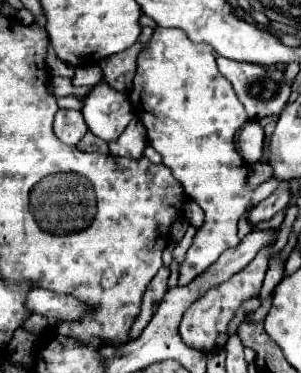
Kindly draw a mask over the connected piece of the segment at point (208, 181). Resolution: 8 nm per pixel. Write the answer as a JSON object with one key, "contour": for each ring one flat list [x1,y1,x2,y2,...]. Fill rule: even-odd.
{"contour":[[157,27,149,41,149,47,143,49,137,57,137,73,133,79,133,89,129,93,129,101,135,109,135,115,147,127,147,137,153,149,161,153,163,163,171,169,173,177,181,181,185,195,205,211,205,221,201,229,197,229,193,245,189,247,183,263,179,265,177,285,183,287,189,285,197,275,201,275,209,265,213,265,223,251,239,245,239,237,235,233,239,217,245,213,249,203,257,205,265,197,269,197,269,193,273,193,273,187,281,185,281,181,269,179,261,183,257,189,247,187,247,165,241,161,241,155,235,151,235,141,233,141,237,129,247,121,247,113,241,101,237,99,233,85,219,73,211,45,193,43,179,29]]}

